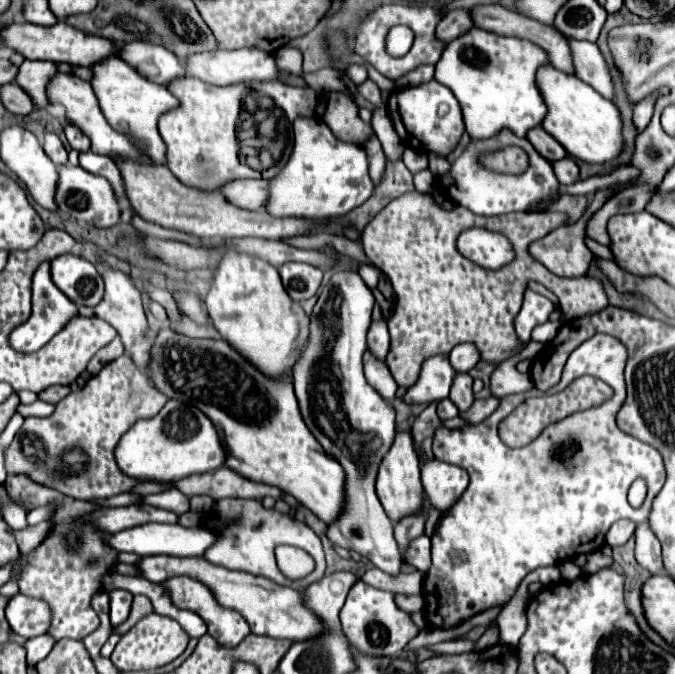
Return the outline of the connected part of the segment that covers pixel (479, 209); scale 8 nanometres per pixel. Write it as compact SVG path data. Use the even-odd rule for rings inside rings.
M502 130L498 136L488 140L472 140L464 150L464 154L452 164L448 178L438 180L438 188L446 198L456 202L458 206L464 206L480 216L496 216L506 212L530 210L538 200L544 200L556 192L558 180L554 176L552 164L546 158L542 158L538 152L534 152L534 146L526 138L518 138L510 130ZM506 146L518 146L528 154L528 170L522 172L522 176L506 176L500 172L492 172L480 164L482 154L496 152Z

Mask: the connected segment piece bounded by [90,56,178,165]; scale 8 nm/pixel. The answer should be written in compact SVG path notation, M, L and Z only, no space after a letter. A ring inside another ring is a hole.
M116 58L114 60L102 60L102 64L94 64L92 70L92 88L94 94L98 96L98 104L106 116L106 120L110 120L110 124L114 126L114 130L122 132L136 140L134 144L138 144L138 148L146 148L146 156L150 156L150 160L154 160L157 165L166 165L166 146L158 132L158 118L176 108L178 100L166 90L166 86L148 82L146 78L142 78L134 68L130 68L124 60Z

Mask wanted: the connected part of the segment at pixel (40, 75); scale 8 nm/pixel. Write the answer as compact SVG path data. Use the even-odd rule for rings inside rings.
M24 60L22 66L18 68L18 76L14 82L26 90L30 100L34 100L34 108L48 110L52 116L62 118L64 108L62 106L52 106L46 98L46 84L50 78L56 74L56 64L52 62L40 62L40 60Z

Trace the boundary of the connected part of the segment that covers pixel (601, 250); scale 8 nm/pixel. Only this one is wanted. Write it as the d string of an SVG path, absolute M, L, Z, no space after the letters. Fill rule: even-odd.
M588 236L585 238L585 243L595 256L614 261L614 257L612 256L612 252L609 247L597 243Z

